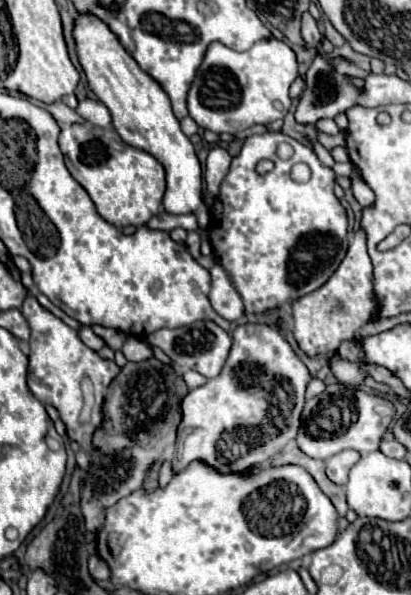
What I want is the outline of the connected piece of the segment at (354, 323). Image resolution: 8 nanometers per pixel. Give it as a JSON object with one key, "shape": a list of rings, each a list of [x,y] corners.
{"shape":[[[358,230],[352,244],[342,260],[340,268],[332,278],[316,292],[300,298],[292,304],[294,308],[294,338],[308,356],[324,354],[328,350],[338,350],[342,340],[354,336],[354,332],[372,320],[376,314],[376,298],[372,292],[372,262],[366,252],[366,234]]]}

